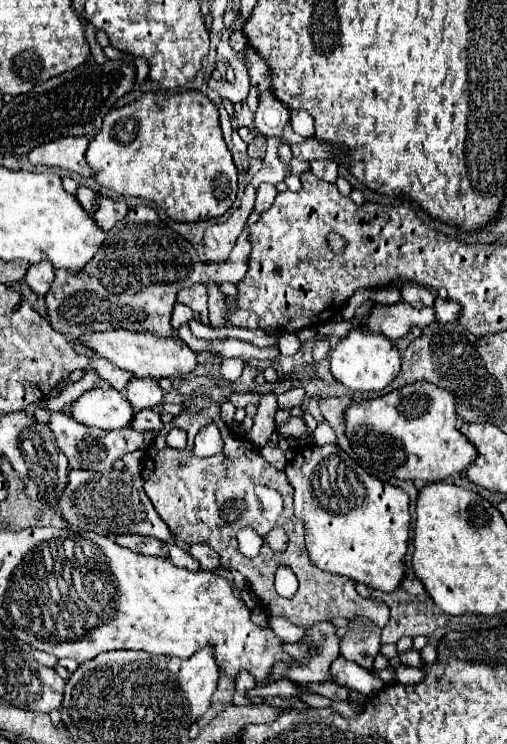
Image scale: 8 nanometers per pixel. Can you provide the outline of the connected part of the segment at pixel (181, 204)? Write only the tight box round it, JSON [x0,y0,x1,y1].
[28,91,238,223]

